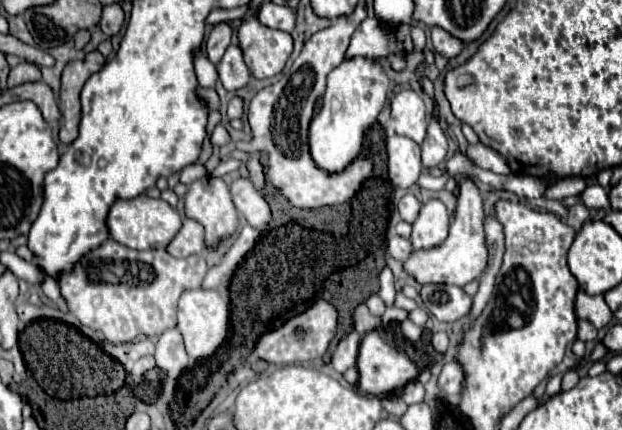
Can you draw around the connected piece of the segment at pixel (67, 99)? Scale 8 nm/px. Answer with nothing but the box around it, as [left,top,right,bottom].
[59,51,105,145]

